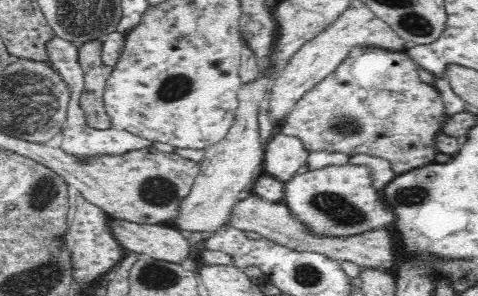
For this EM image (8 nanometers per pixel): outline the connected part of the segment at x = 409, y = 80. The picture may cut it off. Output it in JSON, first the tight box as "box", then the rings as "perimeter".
{"box":[277,48,448,175],"perimeter":[[[353,48],[348,58],[333,73],[295,103],[284,119],[285,125],[277,128],[277,132],[298,137],[309,152],[340,152],[348,157],[352,154],[368,154],[387,159],[398,175],[436,163],[436,135],[448,118],[444,114],[444,100],[439,92],[433,85],[423,83],[418,71],[419,66],[406,51]]]}

